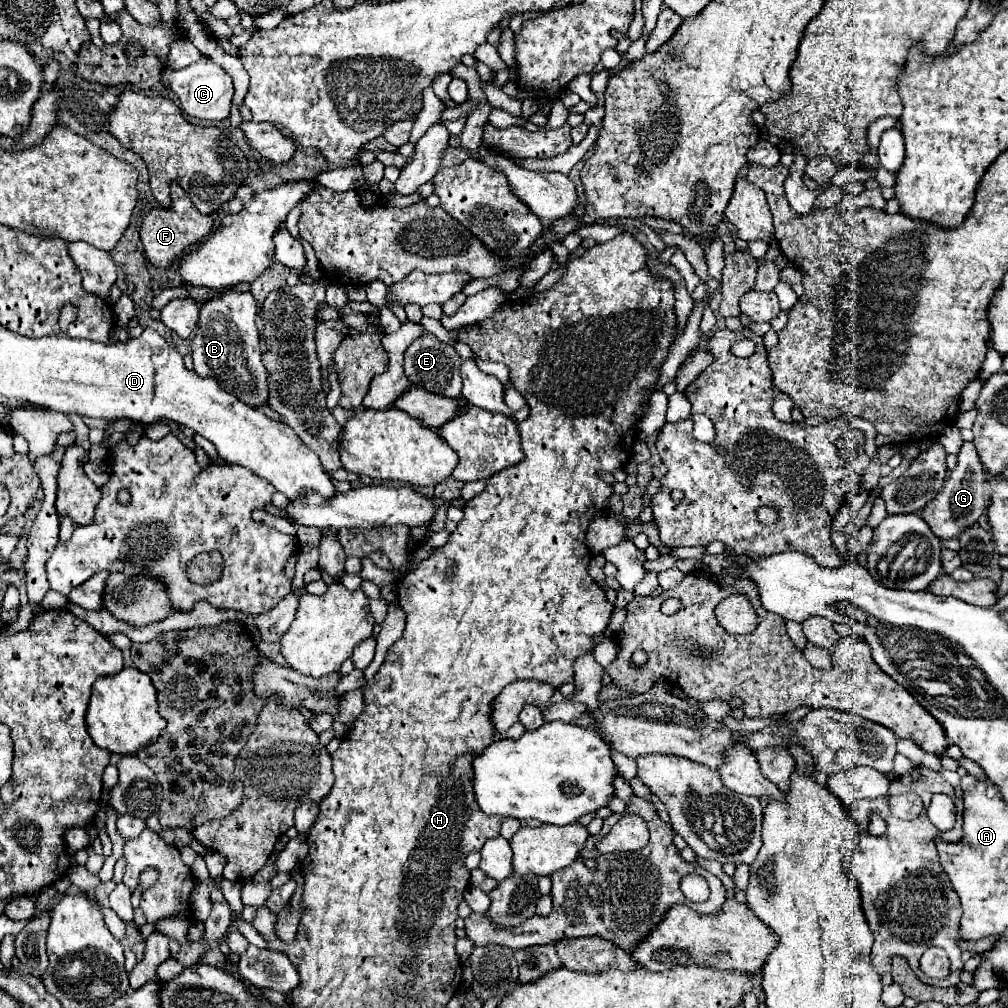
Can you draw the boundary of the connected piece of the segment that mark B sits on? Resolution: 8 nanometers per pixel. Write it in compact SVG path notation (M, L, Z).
M224 290L220 296L206 300L200 306L196 336L192 340L194 372L214 378L220 388L232 392L248 406L266 404L268 384L266 368L260 360L260 334L256 328L256 300L250 292Z

